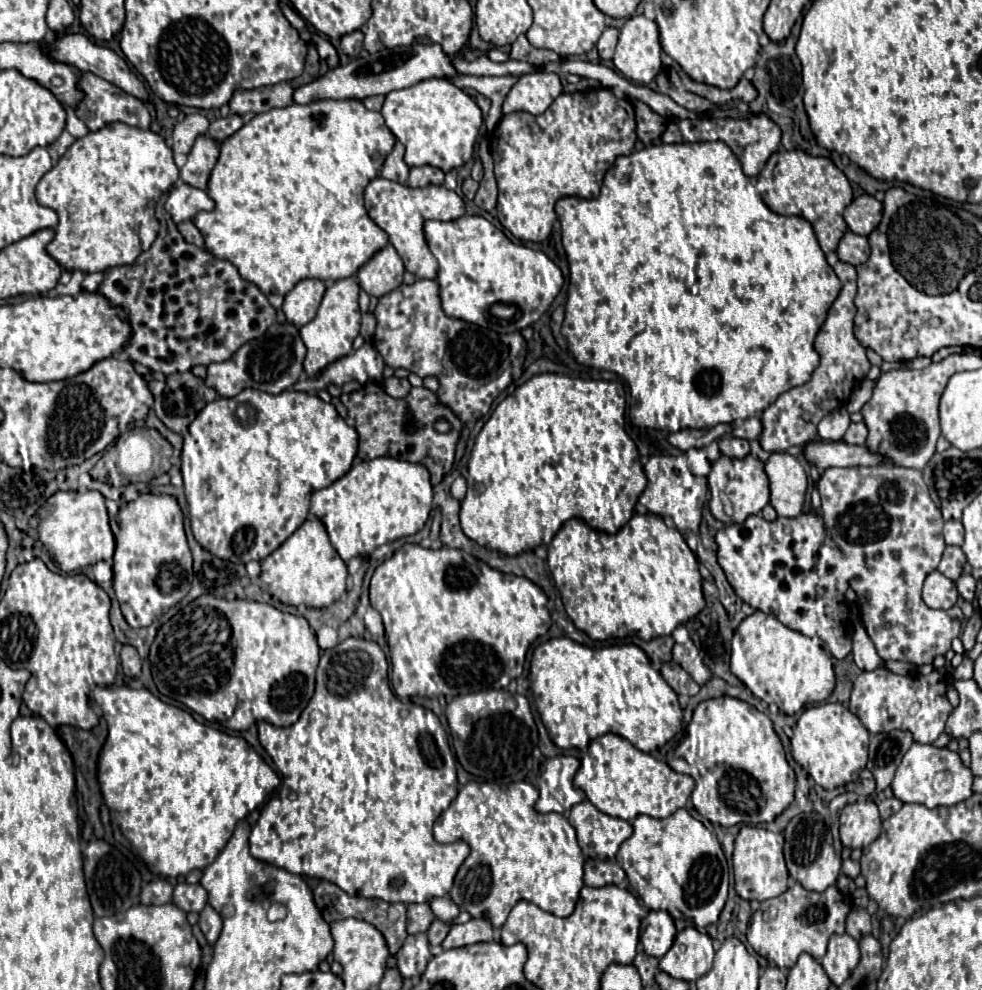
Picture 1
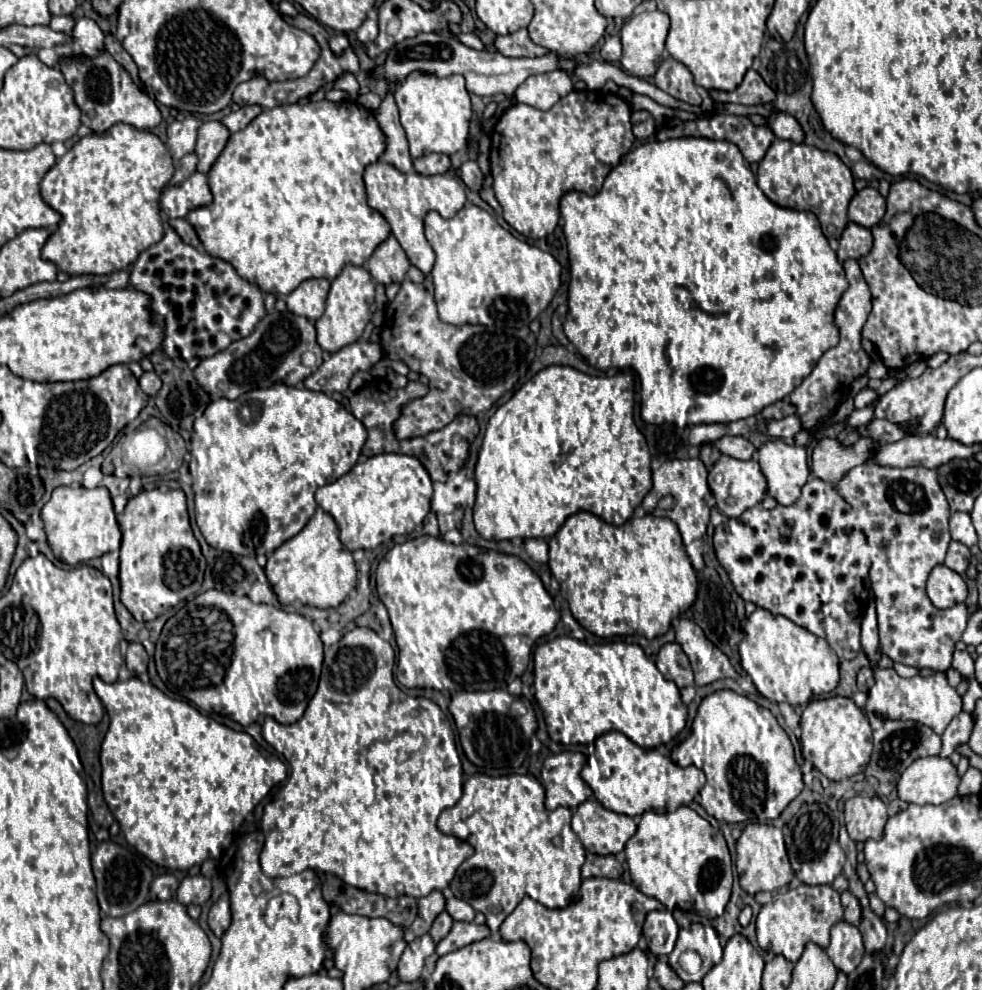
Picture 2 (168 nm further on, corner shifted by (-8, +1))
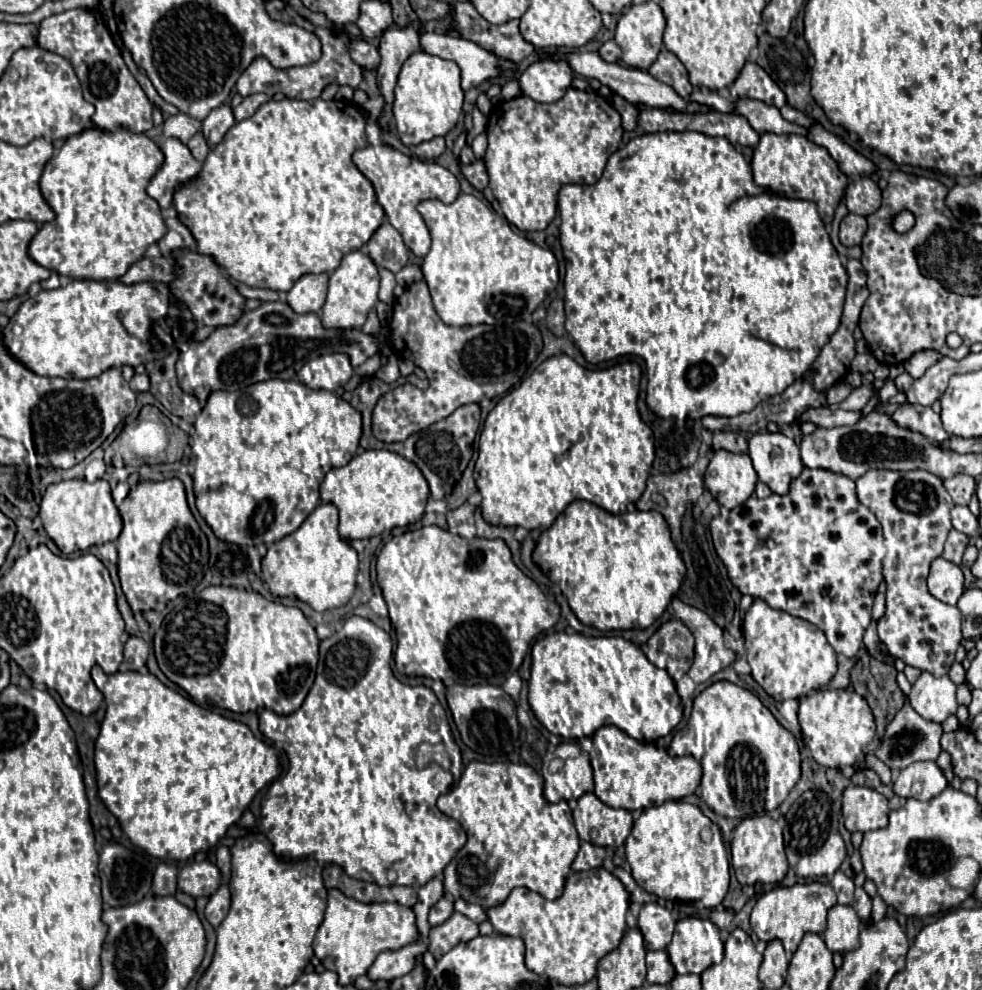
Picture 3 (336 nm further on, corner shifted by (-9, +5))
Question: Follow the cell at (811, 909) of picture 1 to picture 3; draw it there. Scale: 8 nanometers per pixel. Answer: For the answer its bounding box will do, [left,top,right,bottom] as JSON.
[750,881,836,953]

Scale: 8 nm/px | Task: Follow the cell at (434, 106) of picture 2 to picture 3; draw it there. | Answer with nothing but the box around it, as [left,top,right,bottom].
[392,51,464,147]

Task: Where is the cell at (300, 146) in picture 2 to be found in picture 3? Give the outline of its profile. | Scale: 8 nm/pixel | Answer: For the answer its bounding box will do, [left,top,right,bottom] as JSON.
[172,99,384,291]

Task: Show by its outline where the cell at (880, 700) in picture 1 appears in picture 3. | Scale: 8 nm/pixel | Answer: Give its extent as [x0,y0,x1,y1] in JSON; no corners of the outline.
[908,673,958,723]

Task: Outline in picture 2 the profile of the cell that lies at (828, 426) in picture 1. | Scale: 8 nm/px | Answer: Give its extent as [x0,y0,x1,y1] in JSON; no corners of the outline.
[843,401,877,429]

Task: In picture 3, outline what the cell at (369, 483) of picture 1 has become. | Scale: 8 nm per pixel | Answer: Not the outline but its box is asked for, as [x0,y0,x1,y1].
[320,449,430,539]

